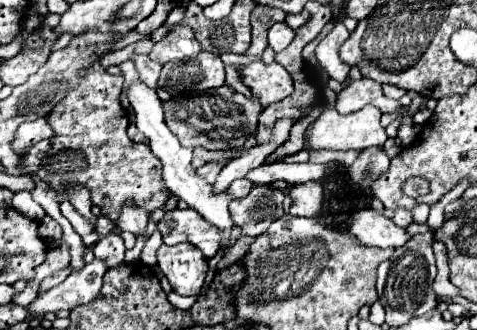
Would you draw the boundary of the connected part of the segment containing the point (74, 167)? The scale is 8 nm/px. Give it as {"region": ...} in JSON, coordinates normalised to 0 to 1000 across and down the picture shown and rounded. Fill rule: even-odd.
{"region":[[[210,191],[189,197],[180,233],[168,233],[164,258],[96,348],[113,415],[59,445],[38,488],[50,530],[101,548],[122,609],[138,609],[151,567],[180,567],[193,621],[205,621],[235,676],[264,603],[281,603],[319,639],[356,597],[356,579],[344,579],[340,494],[314,464],[314,439],[281,433],[264,409],[273,367],[252,318],[256,252],[252,227],[231,227]]]}

